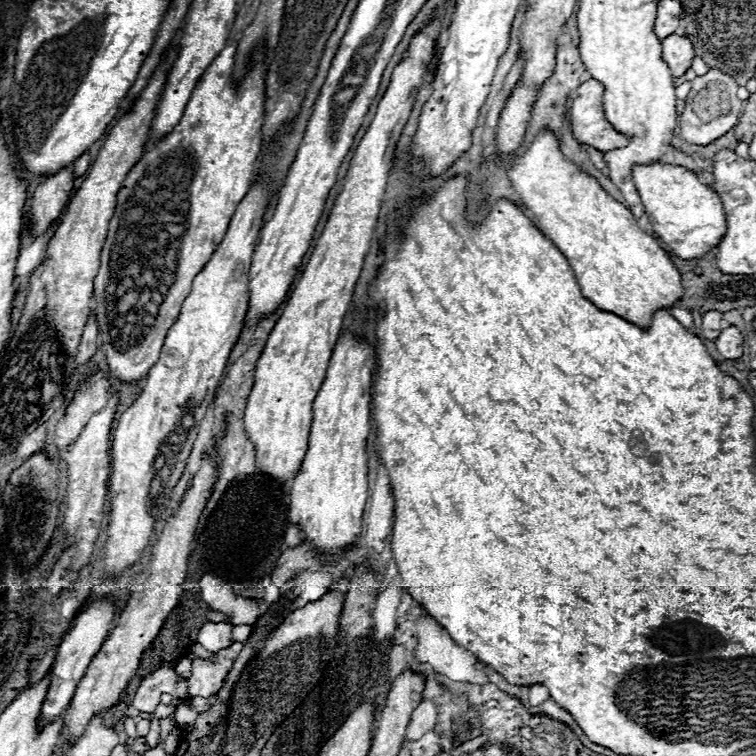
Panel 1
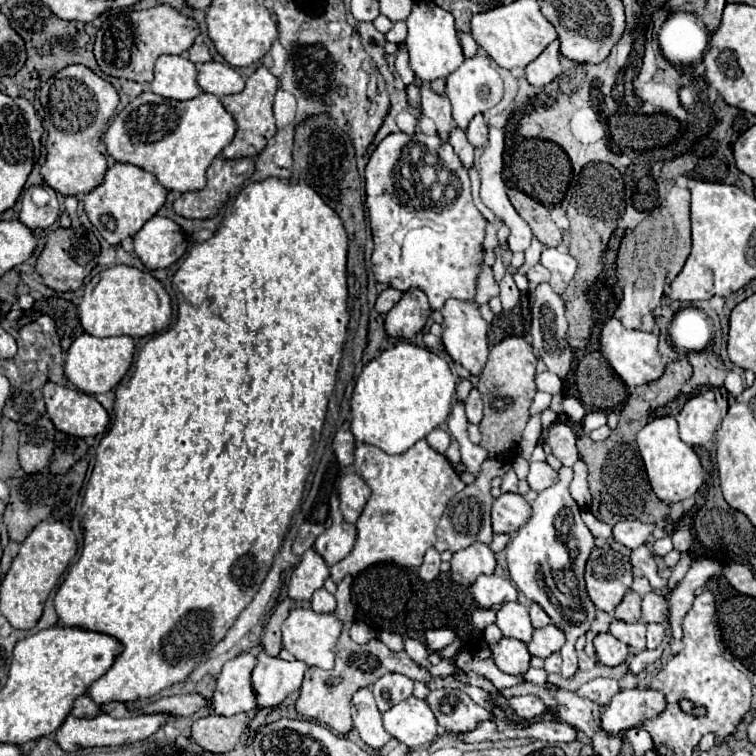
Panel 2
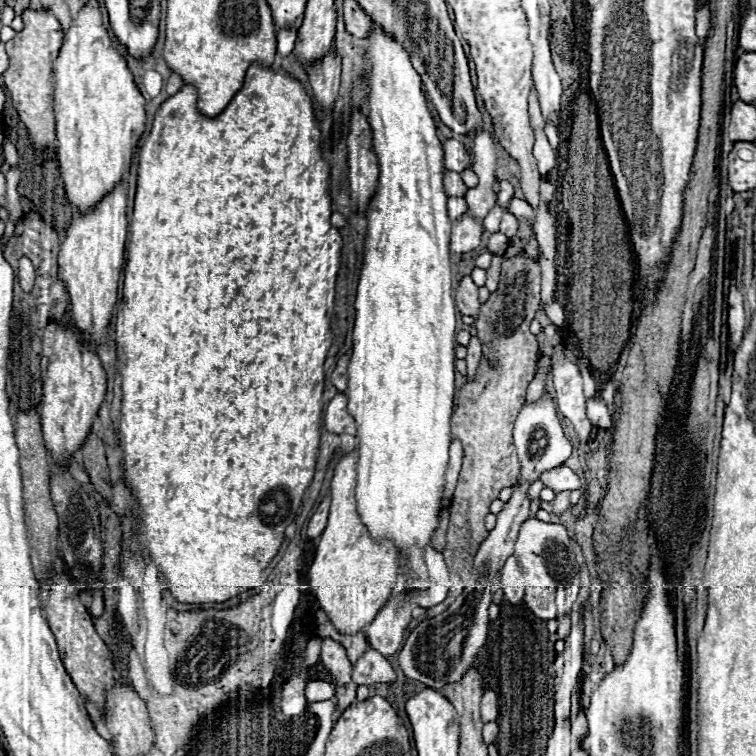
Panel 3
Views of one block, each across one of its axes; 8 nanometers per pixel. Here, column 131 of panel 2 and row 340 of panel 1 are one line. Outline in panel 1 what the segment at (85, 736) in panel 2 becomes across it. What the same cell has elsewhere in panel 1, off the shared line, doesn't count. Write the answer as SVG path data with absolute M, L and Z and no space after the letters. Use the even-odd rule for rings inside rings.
M728 326L716 338L716 348L726 360L736 360L742 356L742 342L744 342L744 338L742 338L740 330L736 326Z

